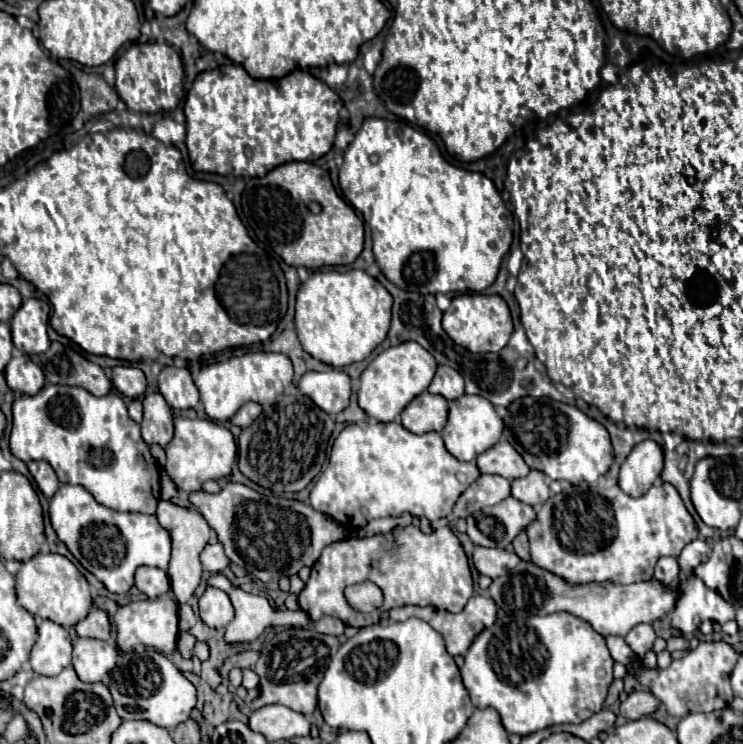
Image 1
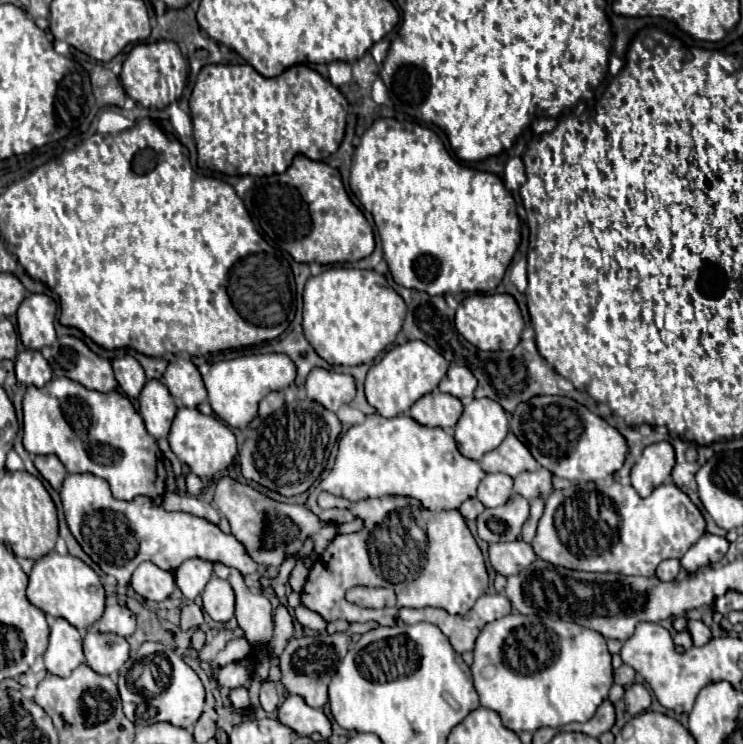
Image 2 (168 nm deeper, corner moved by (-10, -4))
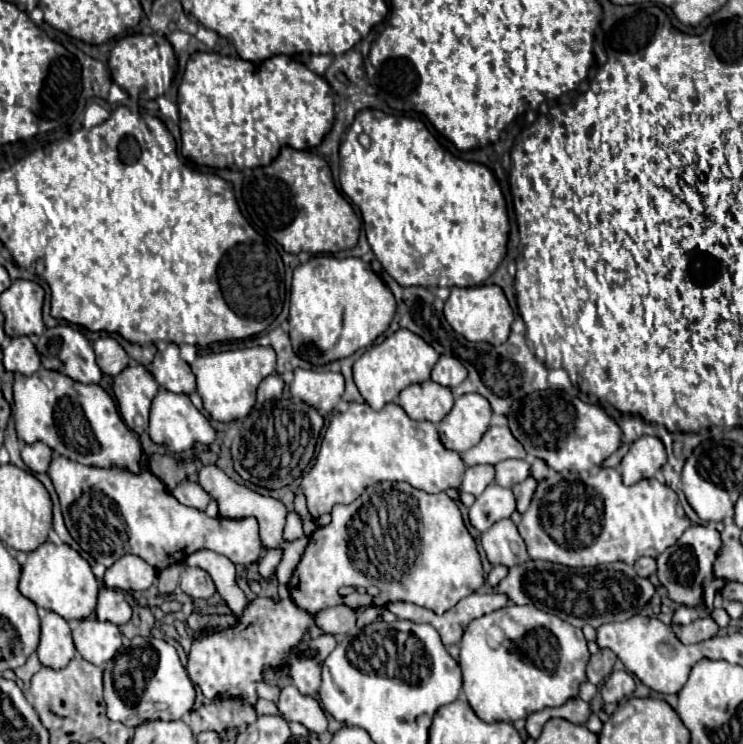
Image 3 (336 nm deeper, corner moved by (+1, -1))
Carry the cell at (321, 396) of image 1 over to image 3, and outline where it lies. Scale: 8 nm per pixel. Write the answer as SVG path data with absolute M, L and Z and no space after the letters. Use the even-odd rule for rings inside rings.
M297 369L291 381L291 395L299 397L309 407L319 411L333 411L343 395L345 383L341 373L317 373L307 369Z

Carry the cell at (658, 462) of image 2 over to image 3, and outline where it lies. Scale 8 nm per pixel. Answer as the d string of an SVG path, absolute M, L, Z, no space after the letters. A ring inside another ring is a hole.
M643 435L631 443L627 455L621 461L621 477L625 485L633 485L641 479L653 477L667 461L665 447L659 437Z

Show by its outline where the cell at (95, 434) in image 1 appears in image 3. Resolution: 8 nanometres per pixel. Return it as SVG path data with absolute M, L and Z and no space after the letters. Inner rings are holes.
M39 369L37 375L15 375L15 425L25 443L41 441L73 461L95 467L123 467L139 471L143 459L139 437L123 423L117 405L99 385L83 385L59 371Z

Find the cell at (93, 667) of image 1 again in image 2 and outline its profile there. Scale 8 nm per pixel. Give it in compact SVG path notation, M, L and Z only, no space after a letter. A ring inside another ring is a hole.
M88 630L84 636L84 656L86 664L96 670L96 674L110 676L130 658L130 646L122 636Z

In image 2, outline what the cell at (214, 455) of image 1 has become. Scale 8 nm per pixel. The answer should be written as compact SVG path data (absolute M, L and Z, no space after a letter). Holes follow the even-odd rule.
M178 408L168 442L172 452L178 456L178 460L188 464L190 472L198 476L204 484L220 476L220 472L226 470L234 462L234 456L238 454L236 436L230 432L230 428L224 426L218 418L204 416L194 408Z

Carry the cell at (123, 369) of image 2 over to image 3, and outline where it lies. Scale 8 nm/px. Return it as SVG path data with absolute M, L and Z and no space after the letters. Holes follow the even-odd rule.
M109 335L99 337L93 343L93 349L95 349L95 355L97 355L97 365L101 367L101 371L105 375L113 377L129 365L129 357L123 351L123 347Z

